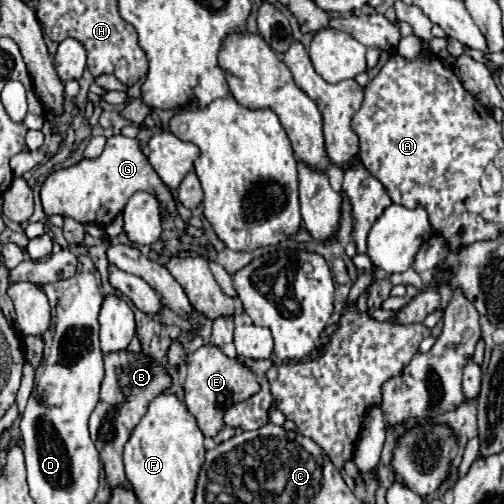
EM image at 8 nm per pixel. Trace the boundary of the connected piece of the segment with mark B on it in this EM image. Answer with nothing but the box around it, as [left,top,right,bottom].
[90,350,172,490]

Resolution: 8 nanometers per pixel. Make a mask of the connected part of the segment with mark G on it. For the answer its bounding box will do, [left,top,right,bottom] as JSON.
[40,136,176,228]

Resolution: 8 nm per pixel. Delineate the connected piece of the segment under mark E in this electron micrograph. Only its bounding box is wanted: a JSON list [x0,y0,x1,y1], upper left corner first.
[184,346,260,436]

